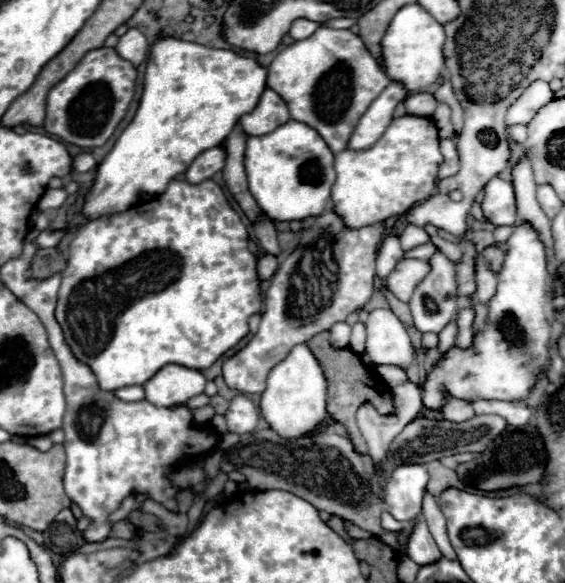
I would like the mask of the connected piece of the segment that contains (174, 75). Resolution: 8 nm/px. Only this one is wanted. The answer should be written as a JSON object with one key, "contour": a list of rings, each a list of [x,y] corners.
{"contour":[[[159,37],[151,45],[151,55],[147,59],[139,109],[133,121],[115,141],[113,149],[97,165],[93,185],[83,199],[83,215],[89,221],[103,219],[105,215],[115,215],[117,211],[127,211],[133,207],[141,193],[161,195],[171,179],[183,175],[193,159],[205,149],[219,145],[231,133],[239,117],[257,105],[263,89],[267,87],[265,79],[267,69],[263,69],[255,59],[241,57],[227,49],[211,49],[205,45],[181,41],[175,37]]]}

